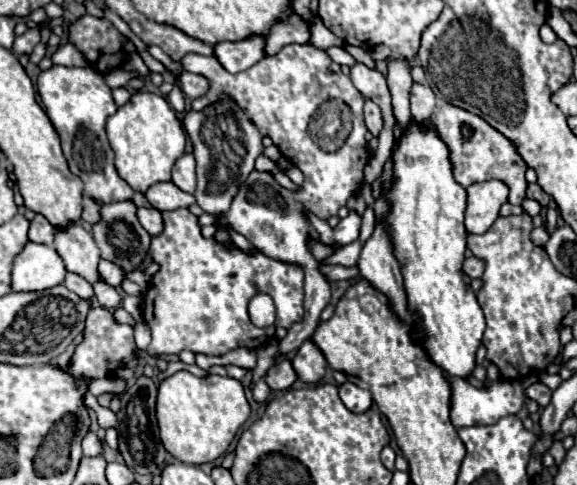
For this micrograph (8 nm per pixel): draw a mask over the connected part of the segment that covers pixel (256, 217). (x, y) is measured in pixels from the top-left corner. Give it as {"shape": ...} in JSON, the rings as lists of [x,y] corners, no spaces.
{"shape":[[[254,170],[250,174],[250,178],[244,182],[242,190],[236,194],[230,210],[226,212],[226,220],[236,232],[246,236],[250,240],[250,244],[254,248],[258,248],[262,254],[266,254],[270,258],[284,260],[284,262],[294,262],[306,270],[306,282],[304,282],[306,318],[302,322],[294,324],[288,330],[286,338],[280,340],[276,358],[286,356],[290,352],[296,352],[302,346],[302,342],[314,334],[314,330],[318,326],[320,312],[330,302],[330,284],[324,278],[324,274],[318,270],[318,262],[314,260],[314,256],[310,254],[310,250],[306,246],[306,236],[310,232],[310,224],[302,214],[302,204],[298,200],[294,200],[294,194],[290,190],[282,188],[270,172],[256,172]]]}

